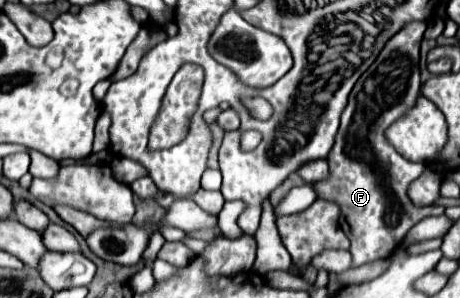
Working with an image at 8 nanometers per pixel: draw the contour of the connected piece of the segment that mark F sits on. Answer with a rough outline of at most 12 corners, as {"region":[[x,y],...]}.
{"region":[[425,22],[405,24],[355,82],[311,184],[339,206],[353,266],[389,258],[421,164],[383,136],[421,92]]}

